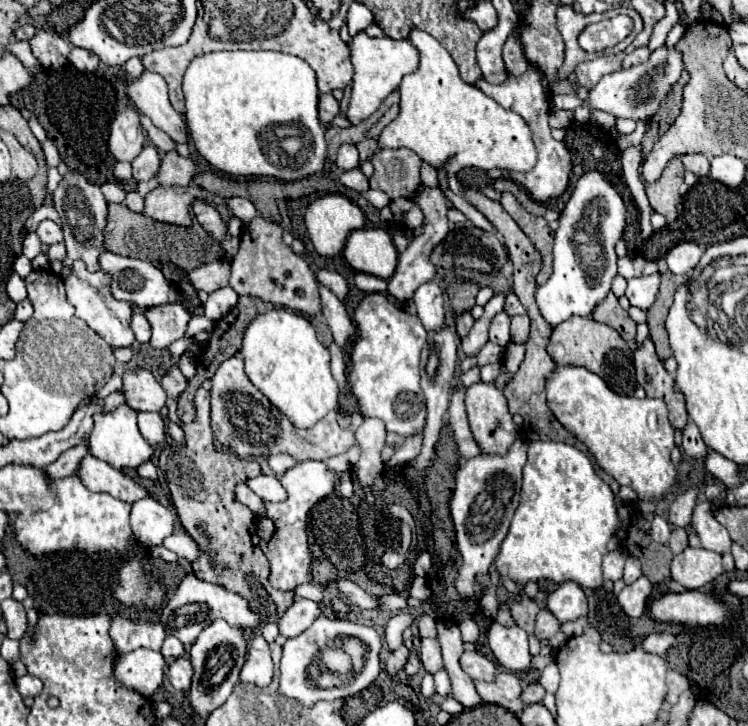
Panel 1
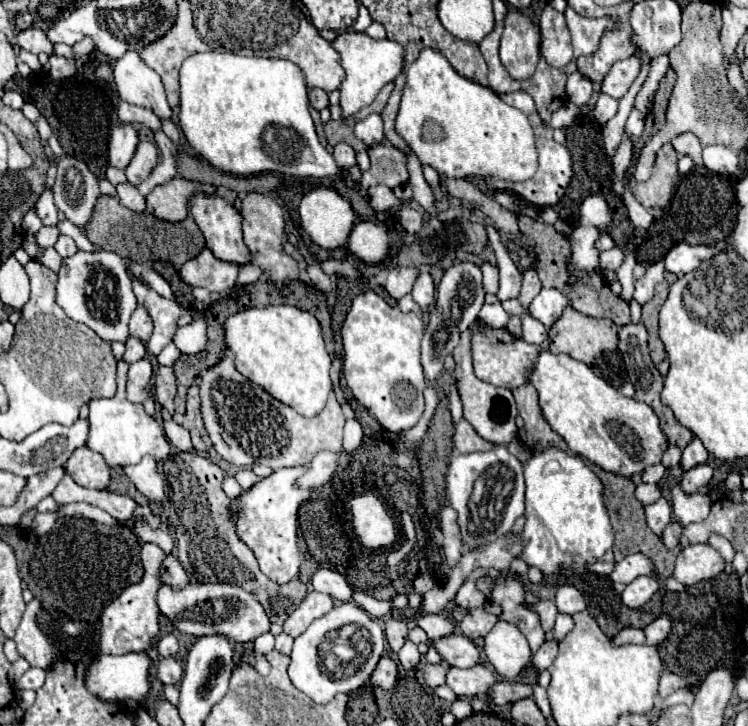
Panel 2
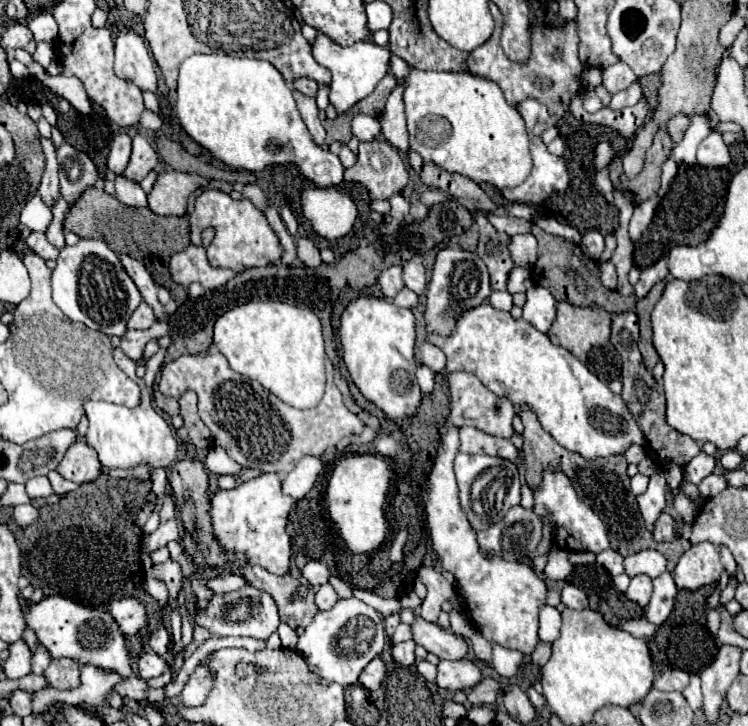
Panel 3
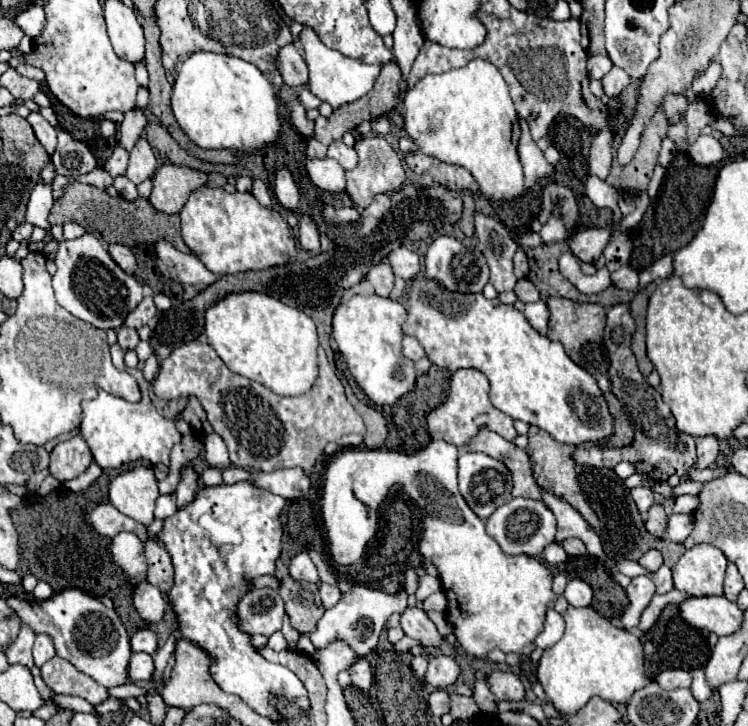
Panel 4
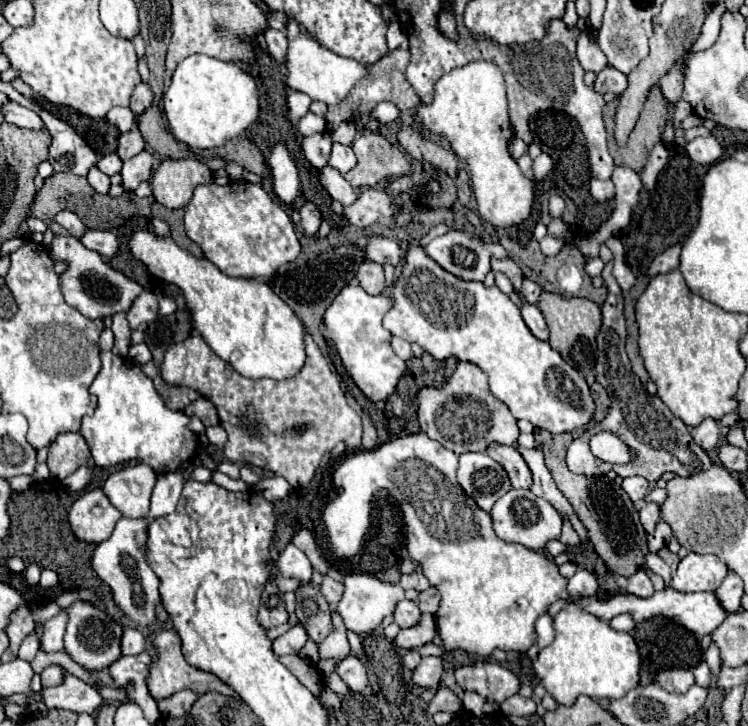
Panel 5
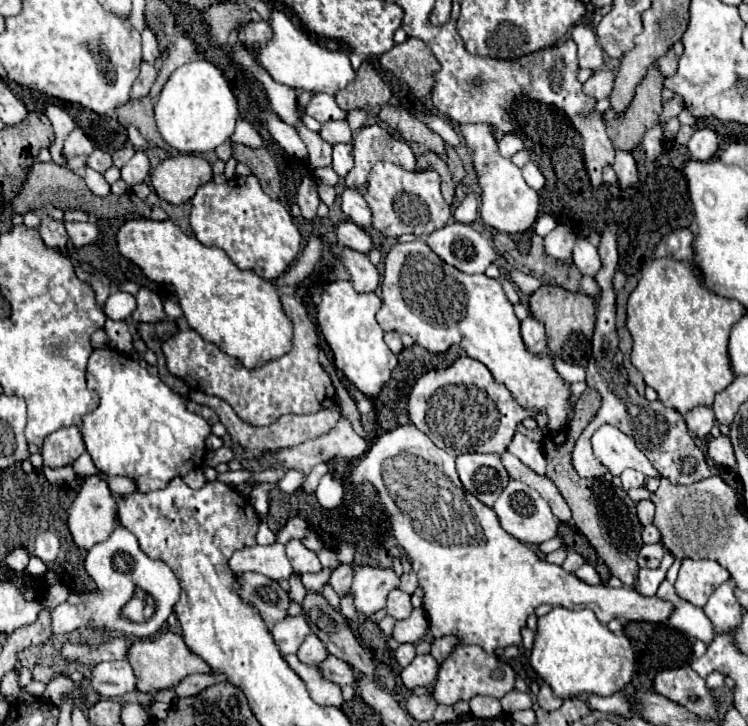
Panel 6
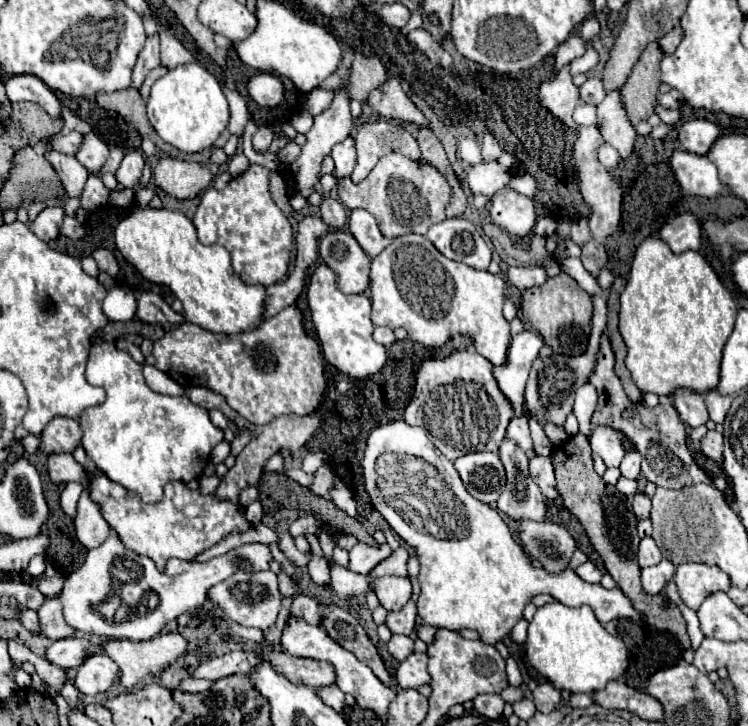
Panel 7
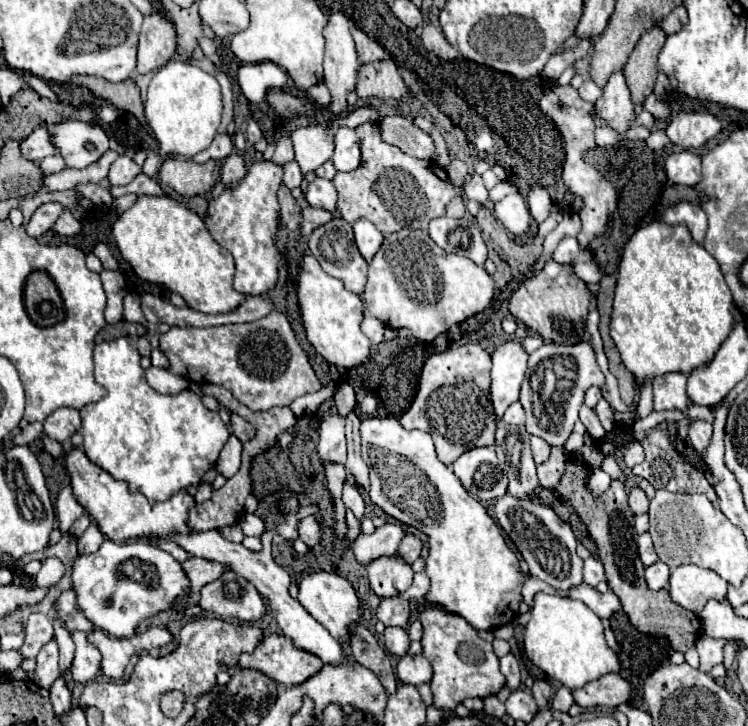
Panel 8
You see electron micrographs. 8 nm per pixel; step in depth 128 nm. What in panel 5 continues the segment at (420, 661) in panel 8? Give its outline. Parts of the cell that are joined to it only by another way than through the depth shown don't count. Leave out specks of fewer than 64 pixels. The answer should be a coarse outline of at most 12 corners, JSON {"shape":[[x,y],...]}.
{"shape":[[422,658],[412,680],[422,688],[438,688],[442,658]]}

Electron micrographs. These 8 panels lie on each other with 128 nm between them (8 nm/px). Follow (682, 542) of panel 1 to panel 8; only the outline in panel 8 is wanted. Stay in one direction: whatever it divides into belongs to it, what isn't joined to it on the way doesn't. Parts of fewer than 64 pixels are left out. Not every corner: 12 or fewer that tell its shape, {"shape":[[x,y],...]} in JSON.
{"shape":[[640,488],[630,490],[634,514],[648,512],[648,498]]}

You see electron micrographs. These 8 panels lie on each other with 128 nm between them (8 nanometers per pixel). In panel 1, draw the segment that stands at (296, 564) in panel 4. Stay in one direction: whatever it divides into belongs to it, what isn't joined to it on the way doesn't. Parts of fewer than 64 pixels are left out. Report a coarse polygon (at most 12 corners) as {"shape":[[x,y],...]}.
{"shape":[[336,580],[338,592],[352,606],[380,610],[380,598],[350,580]]}

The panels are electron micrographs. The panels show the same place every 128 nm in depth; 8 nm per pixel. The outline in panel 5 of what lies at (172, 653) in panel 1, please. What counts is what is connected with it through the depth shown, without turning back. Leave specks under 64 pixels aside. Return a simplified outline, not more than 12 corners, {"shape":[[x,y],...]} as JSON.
{"shape":[[126,628],[122,654],[146,650],[146,636],[138,628]]}

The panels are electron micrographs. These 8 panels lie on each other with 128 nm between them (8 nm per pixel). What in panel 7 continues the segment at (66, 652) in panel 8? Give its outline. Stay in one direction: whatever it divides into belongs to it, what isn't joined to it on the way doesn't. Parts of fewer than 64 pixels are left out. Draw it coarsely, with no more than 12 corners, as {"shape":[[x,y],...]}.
{"shape":[[70,680],[62,688],[62,698],[70,708],[78,706],[78,688]]}

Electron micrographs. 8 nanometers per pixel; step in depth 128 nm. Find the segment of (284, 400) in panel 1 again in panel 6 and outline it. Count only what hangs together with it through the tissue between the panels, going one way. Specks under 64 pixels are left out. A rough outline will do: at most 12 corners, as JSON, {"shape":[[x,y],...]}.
{"shape":[[130,220],[120,254],[174,286],[204,340],[248,370],[292,350],[270,280],[172,220]]}

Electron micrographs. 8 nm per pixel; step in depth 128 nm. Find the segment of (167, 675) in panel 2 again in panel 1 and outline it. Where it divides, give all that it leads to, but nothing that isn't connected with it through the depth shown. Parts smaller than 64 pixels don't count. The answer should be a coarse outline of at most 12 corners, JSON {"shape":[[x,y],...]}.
{"shape":[[176,658],[168,678],[176,690],[188,690],[192,682],[190,658]]}

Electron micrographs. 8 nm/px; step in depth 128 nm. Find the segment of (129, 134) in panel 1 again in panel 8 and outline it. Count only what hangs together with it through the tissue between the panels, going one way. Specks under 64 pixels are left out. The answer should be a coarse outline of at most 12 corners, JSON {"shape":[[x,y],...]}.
{"shape":[[66,120],[48,130],[70,168],[108,150],[98,124]]}

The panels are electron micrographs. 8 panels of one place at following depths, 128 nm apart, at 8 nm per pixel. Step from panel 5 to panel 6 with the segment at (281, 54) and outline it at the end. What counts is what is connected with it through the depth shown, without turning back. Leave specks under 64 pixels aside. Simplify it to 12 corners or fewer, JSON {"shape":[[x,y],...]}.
{"shape":[[248,22],[238,28],[238,38],[246,46],[272,40],[266,22]]}

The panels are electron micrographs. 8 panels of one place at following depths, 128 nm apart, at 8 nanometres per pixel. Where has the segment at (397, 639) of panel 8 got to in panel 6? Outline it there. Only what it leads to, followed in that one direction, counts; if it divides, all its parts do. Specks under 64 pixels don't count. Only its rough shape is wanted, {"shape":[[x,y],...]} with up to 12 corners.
{"shape":[[400,644],[394,658],[400,666],[414,660],[414,644]]}

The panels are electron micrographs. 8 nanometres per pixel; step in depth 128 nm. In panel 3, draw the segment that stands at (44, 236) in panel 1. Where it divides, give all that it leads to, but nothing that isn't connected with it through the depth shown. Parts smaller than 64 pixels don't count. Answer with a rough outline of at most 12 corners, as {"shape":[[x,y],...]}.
{"shape":[[42,138],[46,170],[38,194],[54,208],[60,198],[58,162],[52,140]]}

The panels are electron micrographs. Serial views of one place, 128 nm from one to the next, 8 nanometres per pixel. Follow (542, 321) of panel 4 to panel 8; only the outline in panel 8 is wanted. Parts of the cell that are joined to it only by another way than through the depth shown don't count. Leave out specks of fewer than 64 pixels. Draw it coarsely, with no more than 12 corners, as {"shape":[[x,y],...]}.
{"shape":[[520,340],[492,352],[498,420],[518,400],[528,354]]}

